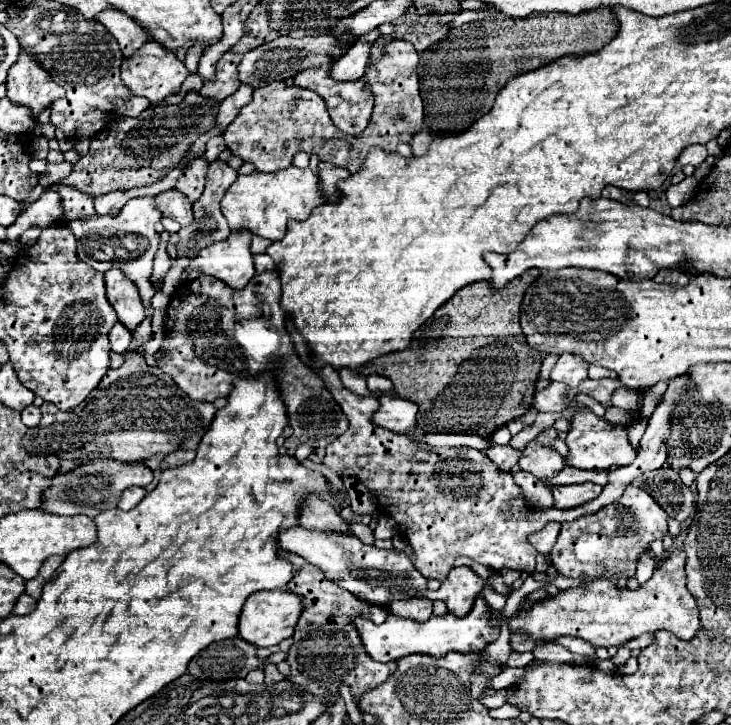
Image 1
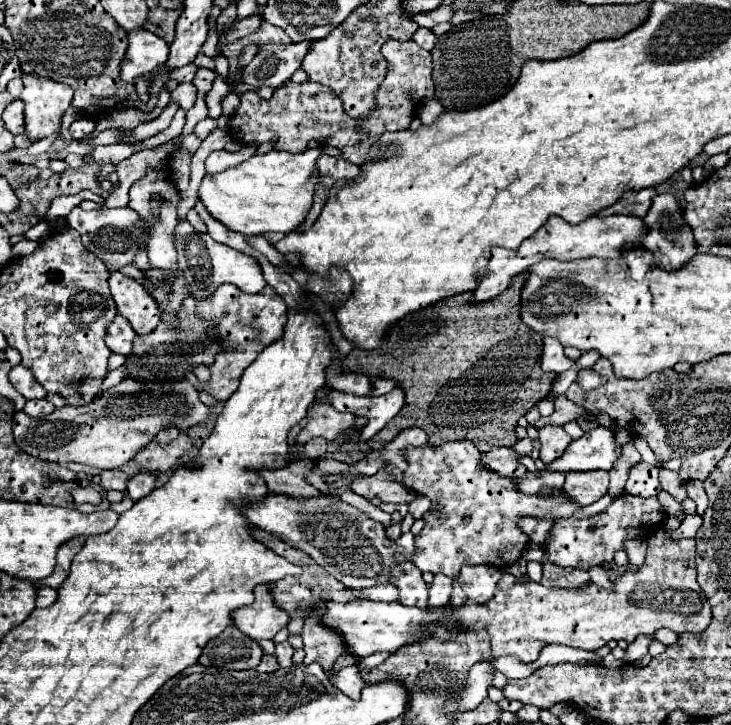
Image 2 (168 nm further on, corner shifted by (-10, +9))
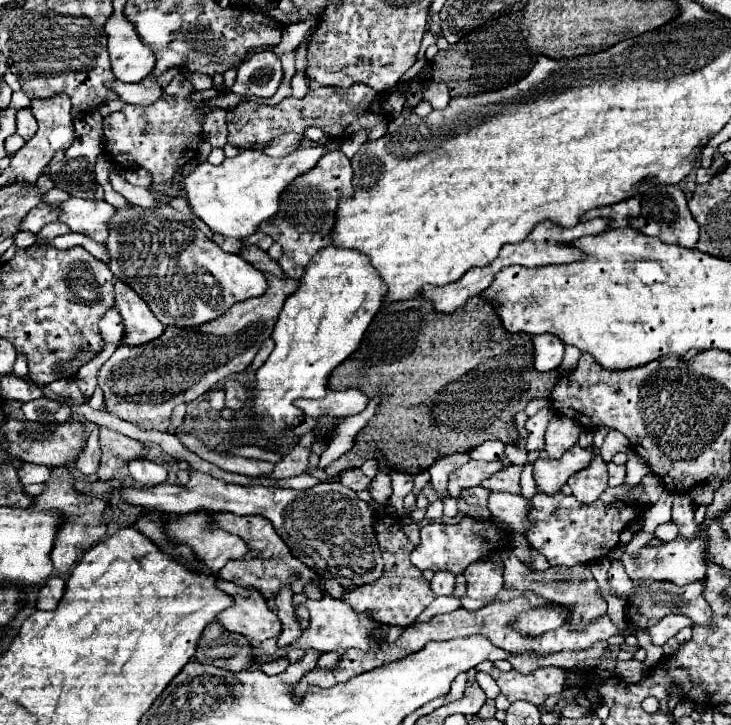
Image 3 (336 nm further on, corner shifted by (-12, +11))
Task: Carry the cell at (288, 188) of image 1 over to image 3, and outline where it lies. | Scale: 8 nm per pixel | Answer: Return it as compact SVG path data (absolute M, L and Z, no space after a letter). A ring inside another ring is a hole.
M312 146L272 158L260 150L244 150L236 158L226 158L220 166L212 166L208 162L198 164L196 170L184 180L192 214L196 214L212 232L244 240L254 234L262 222L276 216L280 210L280 196L288 184L296 176L312 170L326 152L326 146Z

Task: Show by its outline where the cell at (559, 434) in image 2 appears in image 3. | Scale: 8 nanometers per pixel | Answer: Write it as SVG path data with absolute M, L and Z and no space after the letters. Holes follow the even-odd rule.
M554 416L546 428L546 454L548 458L560 458L568 448L578 442L580 424L576 420L568 420L566 416Z

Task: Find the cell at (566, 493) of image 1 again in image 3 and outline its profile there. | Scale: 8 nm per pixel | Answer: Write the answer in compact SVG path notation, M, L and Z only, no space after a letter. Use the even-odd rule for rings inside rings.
M596 456L588 468L572 474L568 478L568 486L572 488L572 494L582 504L592 504L598 500L598 496L608 488L608 470L606 462L602 462L600 456Z

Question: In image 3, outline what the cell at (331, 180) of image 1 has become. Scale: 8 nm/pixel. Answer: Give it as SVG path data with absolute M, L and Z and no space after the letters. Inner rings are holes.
M340 150L324 154L310 172L298 176L282 194L278 216L266 224L260 224L260 230L270 234L274 242L282 246L284 256L278 260L278 264L286 276L300 280L312 256L330 244L338 198L354 194L352 174L352 162Z

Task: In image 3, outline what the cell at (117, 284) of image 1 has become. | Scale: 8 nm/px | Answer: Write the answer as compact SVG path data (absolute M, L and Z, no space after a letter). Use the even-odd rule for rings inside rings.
M122 280L116 282L114 292L116 292L114 306L120 312L126 326L124 344L130 344L130 346L146 344L164 332L164 324L160 324L156 316L152 316L152 310L148 308L148 304L144 304L144 300L140 300L140 296L136 296L136 292L128 288L128 284L124 284Z

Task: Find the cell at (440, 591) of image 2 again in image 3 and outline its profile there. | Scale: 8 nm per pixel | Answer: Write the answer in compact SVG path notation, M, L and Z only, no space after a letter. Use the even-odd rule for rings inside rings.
M436 572L430 580L430 586L436 596L452 596L454 592L454 574L450 572Z

